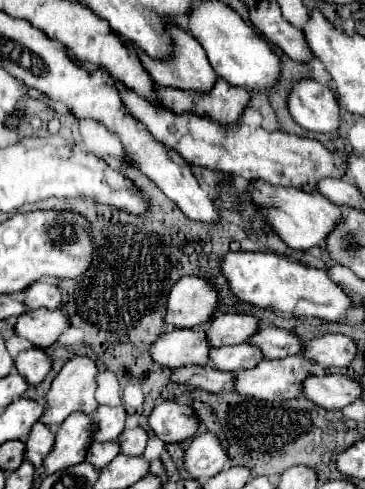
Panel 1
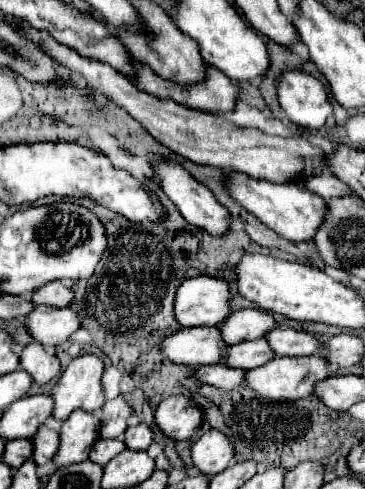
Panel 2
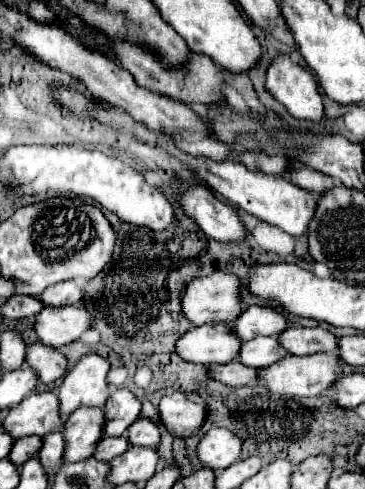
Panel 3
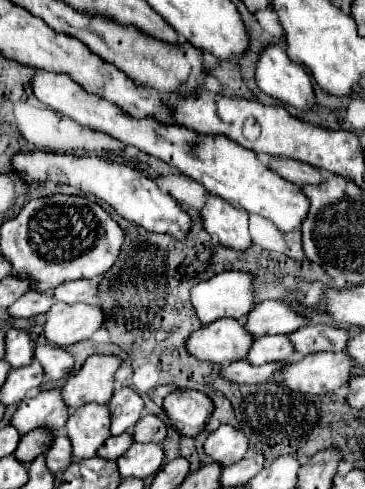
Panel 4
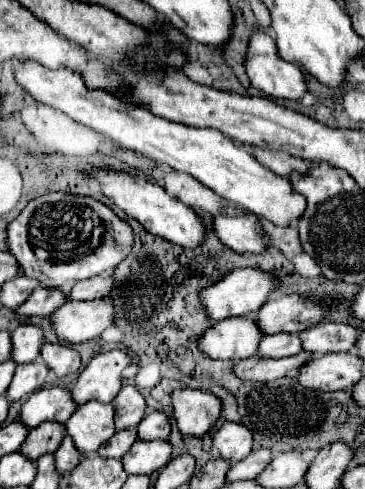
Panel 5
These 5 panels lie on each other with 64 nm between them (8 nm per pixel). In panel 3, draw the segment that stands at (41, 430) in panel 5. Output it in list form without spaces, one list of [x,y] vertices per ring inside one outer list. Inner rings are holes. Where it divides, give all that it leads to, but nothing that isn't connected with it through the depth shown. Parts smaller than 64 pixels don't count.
[[[24,436],[18,438],[16,444],[12,446],[12,456],[8,456],[8,460],[12,460],[16,466],[26,464],[30,458],[34,458],[42,448],[42,438],[40,436]]]

